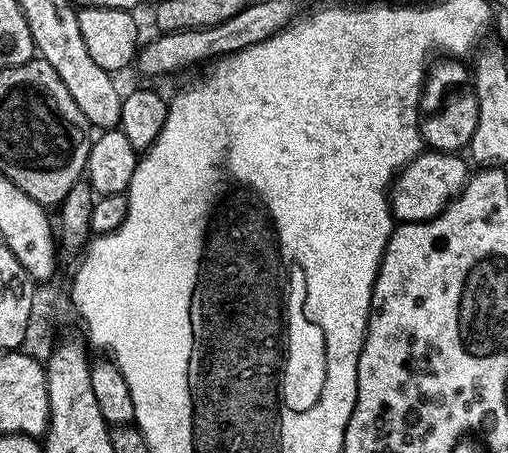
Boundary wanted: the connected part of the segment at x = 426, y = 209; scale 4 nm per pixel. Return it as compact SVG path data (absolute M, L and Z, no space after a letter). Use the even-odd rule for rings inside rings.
M433 151L419 153L403 167L390 187L390 212L394 214L395 222L431 221L438 217L454 198L461 195L471 176L472 169L465 156Z

